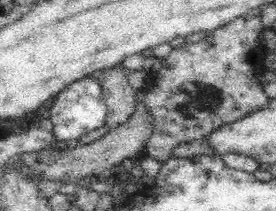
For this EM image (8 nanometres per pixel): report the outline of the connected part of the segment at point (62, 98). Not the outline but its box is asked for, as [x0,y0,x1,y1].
[49,77,107,145]

